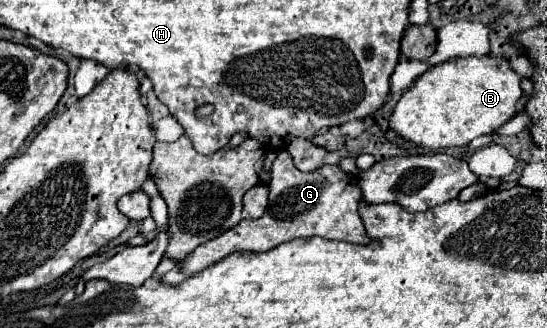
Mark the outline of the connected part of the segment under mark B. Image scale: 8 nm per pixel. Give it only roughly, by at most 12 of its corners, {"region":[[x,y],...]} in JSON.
{"region":[[454,58],[400,98],[390,128],[468,146],[514,118],[508,58]]}

